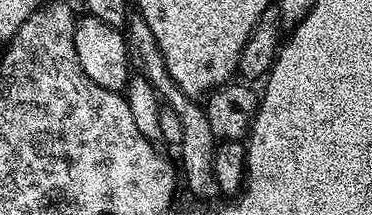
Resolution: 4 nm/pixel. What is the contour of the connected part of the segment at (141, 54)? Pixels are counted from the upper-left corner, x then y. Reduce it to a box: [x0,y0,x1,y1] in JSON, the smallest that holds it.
[123,16,220,198]

